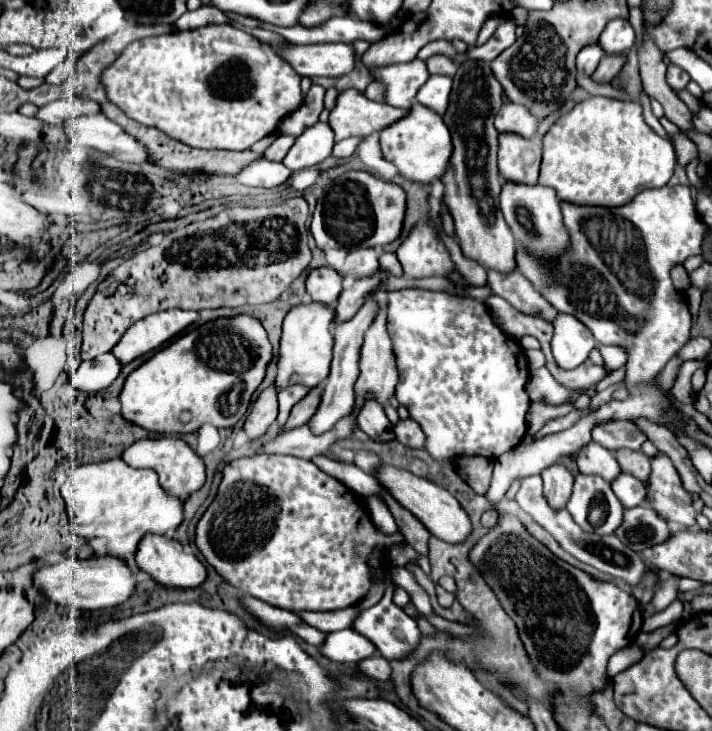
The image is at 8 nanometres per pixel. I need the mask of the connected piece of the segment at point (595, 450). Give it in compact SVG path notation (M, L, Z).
M595 441L587 443L577 453L577 465L583 475L599 475L607 483L613 483L621 475L621 467L613 453Z

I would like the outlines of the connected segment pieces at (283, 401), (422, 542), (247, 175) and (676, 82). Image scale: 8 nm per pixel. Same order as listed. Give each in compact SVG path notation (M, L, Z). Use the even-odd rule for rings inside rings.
M289 387L287 391L279 391L279 417L277 417L277 425L279 425L279 433L285 433L285 423L289 419L289 413L293 409L293 405L307 395L307 387Z
M381 493L383 499L387 501L393 517L395 517L395 523L399 527L399 531L403 533L405 541L419 553L419 555L427 555L427 543L429 543L429 537L431 533L425 529L425 525L415 519L415 515L405 509L397 499L393 499L389 493Z
M259 157L245 165L239 173L235 173L235 181L249 187L277 187L287 181L291 171L283 163L267 161L265 157Z
M669 63L669 69L667 69L667 83L673 87L673 91L679 91L679 89L685 89L687 83L689 83L689 73L683 71L679 65L675 63Z

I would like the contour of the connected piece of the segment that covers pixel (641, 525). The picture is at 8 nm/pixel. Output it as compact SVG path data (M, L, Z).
M639 505L625 511L623 527L619 527L615 535L629 549L641 553L647 547L665 543L671 537L671 529L651 505Z

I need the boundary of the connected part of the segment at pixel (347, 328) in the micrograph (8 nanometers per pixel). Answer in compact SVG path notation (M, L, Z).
M371 293L371 299L367 299L363 303L363 307L357 311L357 315L341 325L333 327L333 337L335 337L335 347L333 347L333 361L331 361L331 373L325 379L325 383L321 383L323 387L323 395L321 395L321 405L317 409L317 413L313 415L313 419L309 421L313 433L325 433L329 431L343 415L347 415L351 411L351 407L355 405L355 395L353 395L353 383L359 375L357 369L357 361L359 361L359 347L363 343L363 335L365 331L371 327L371 323L375 321L375 315L379 311L379 295Z

